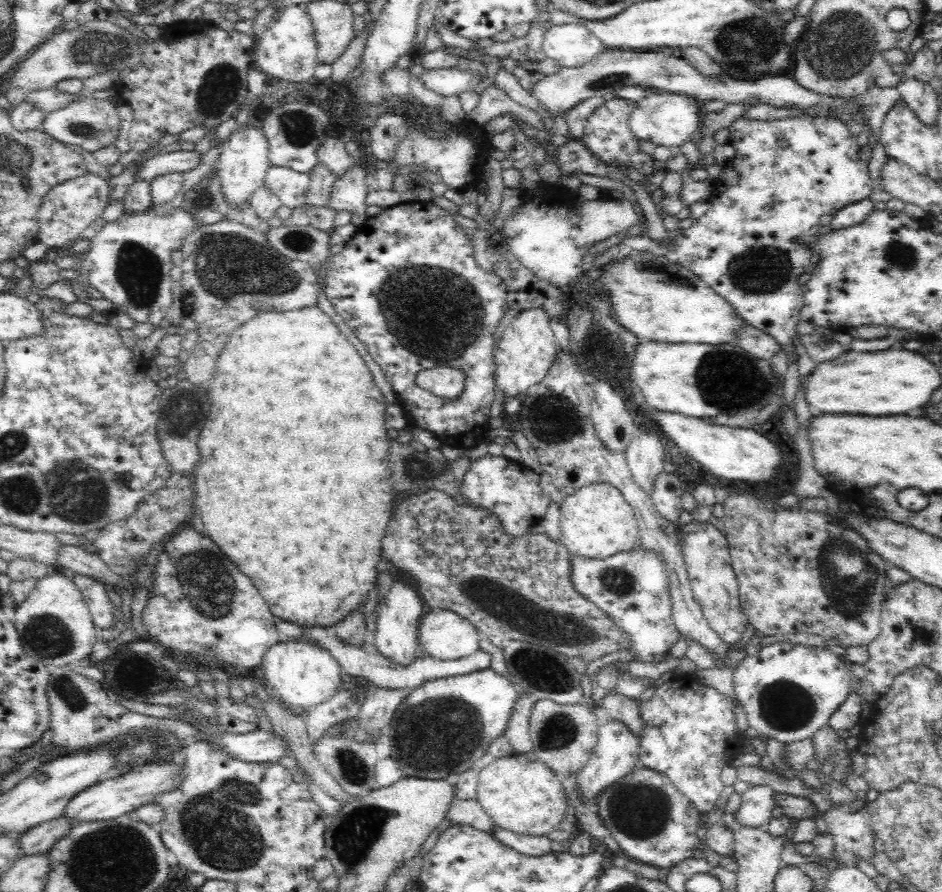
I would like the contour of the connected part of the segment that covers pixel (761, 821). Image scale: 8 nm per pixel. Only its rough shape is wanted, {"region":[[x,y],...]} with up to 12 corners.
{"region":[[753,786],[741,794],[736,821],[762,827],[772,820],[770,786]]}

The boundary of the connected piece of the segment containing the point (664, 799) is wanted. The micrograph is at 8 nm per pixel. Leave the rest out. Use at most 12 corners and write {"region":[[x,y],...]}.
{"region":[[639,766],[597,796],[630,860],[672,868],[699,848],[701,812]]}

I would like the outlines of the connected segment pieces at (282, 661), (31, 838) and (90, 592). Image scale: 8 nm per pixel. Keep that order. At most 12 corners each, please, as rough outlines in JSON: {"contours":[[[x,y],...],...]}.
{"contours":[[[281,639],[259,673],[277,699],[300,711],[346,685],[330,652]],[[63,816],[19,838],[22,857],[45,854],[74,826]],[[75,573],[94,626],[112,630],[108,586]]]}

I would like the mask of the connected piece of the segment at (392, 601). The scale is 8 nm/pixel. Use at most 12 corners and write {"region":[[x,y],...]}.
{"region":[[404,580],[377,610],[374,646],[400,665],[418,656],[424,602]]}

